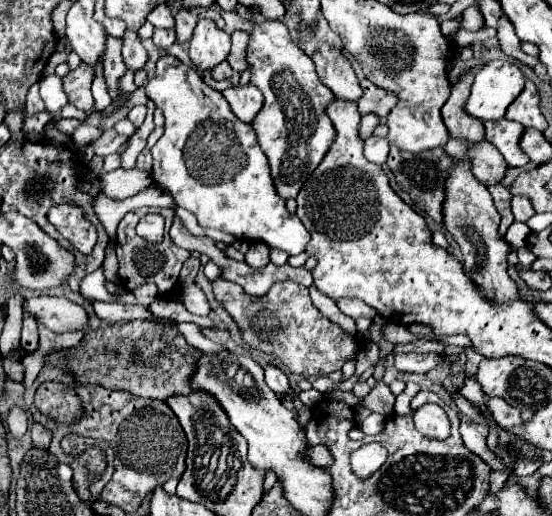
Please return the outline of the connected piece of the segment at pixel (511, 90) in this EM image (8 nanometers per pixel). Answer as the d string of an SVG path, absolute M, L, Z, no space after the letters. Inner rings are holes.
M489 61L475 75L465 111L481 121L501 119L525 85L523 71L511 61Z

